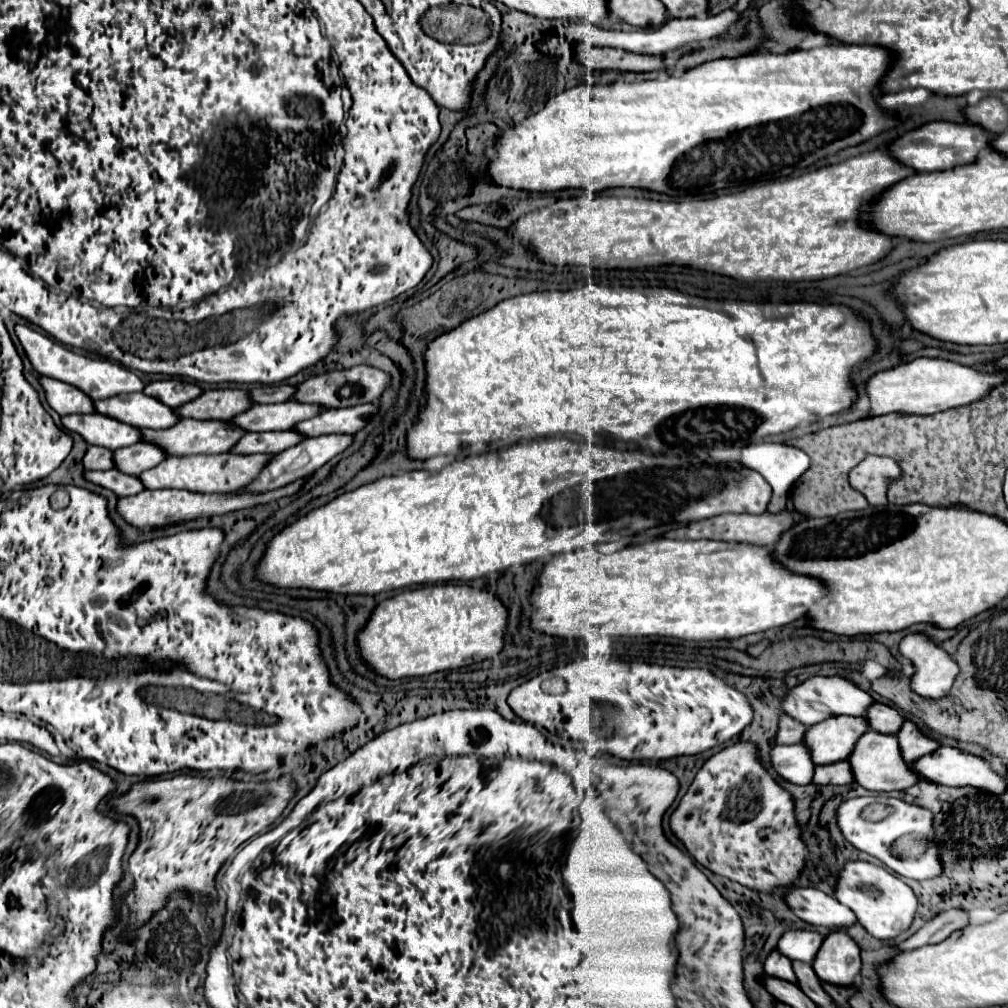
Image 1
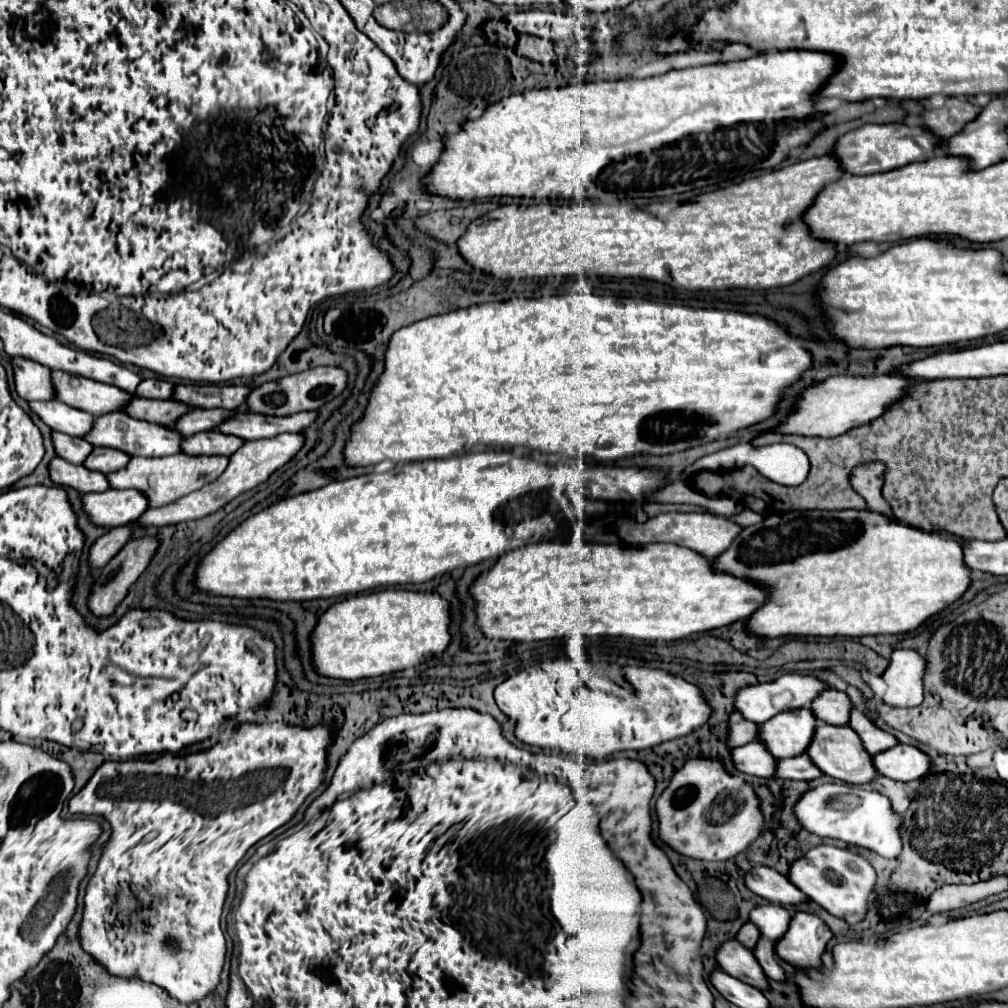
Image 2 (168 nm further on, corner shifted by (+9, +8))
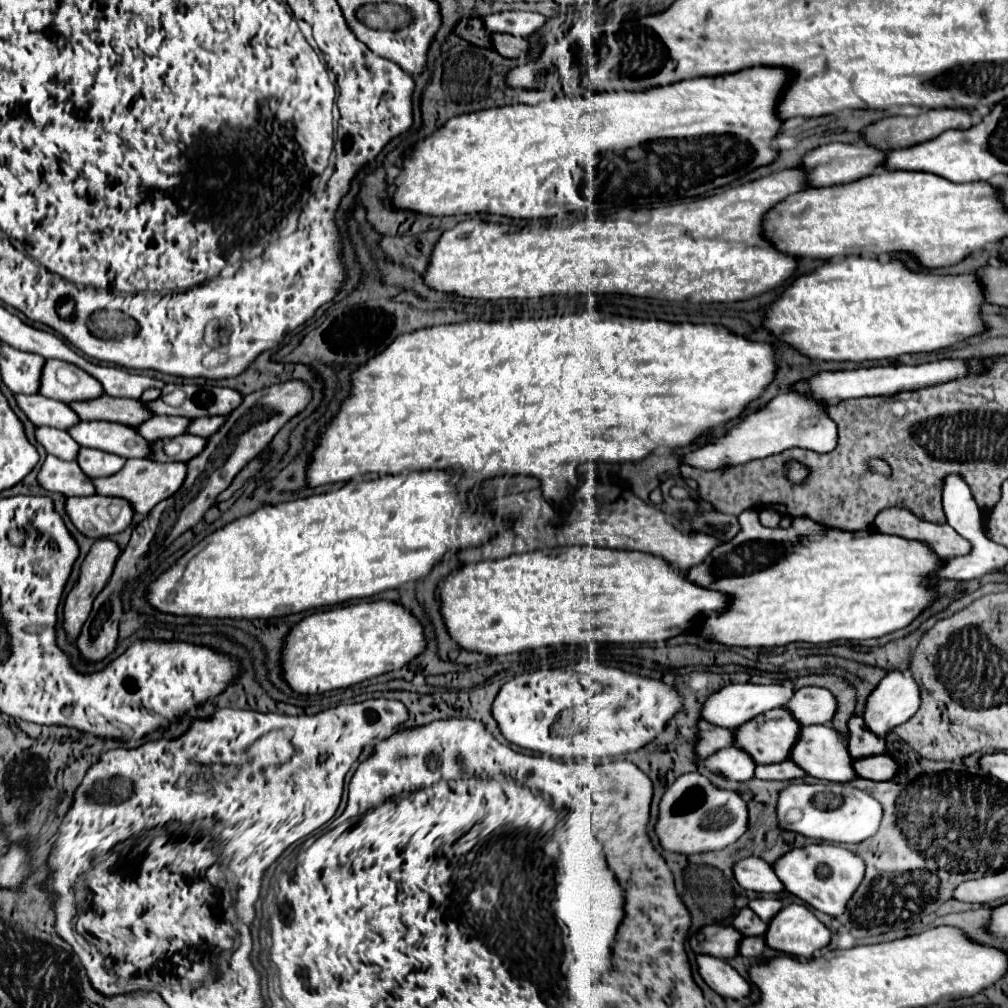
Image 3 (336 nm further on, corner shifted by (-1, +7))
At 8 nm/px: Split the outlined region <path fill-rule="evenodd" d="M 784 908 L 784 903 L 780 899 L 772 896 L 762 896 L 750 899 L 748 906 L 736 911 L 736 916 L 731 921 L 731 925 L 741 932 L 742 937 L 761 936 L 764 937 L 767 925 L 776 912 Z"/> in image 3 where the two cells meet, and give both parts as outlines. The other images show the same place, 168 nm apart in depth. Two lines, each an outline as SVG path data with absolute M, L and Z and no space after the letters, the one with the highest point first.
M762 896L757 898L750 899L748 907L751 908L754 914L757 914L761 920L766 923L770 922L773 915L776 915L776 912L780 911L781 908L784 908L784 903L780 899L776 899L772 896Z
M744 906L736 911L736 916L731 921L731 925L741 932L742 937L761 936L764 937L768 923L764 922L752 912L751 908Z

